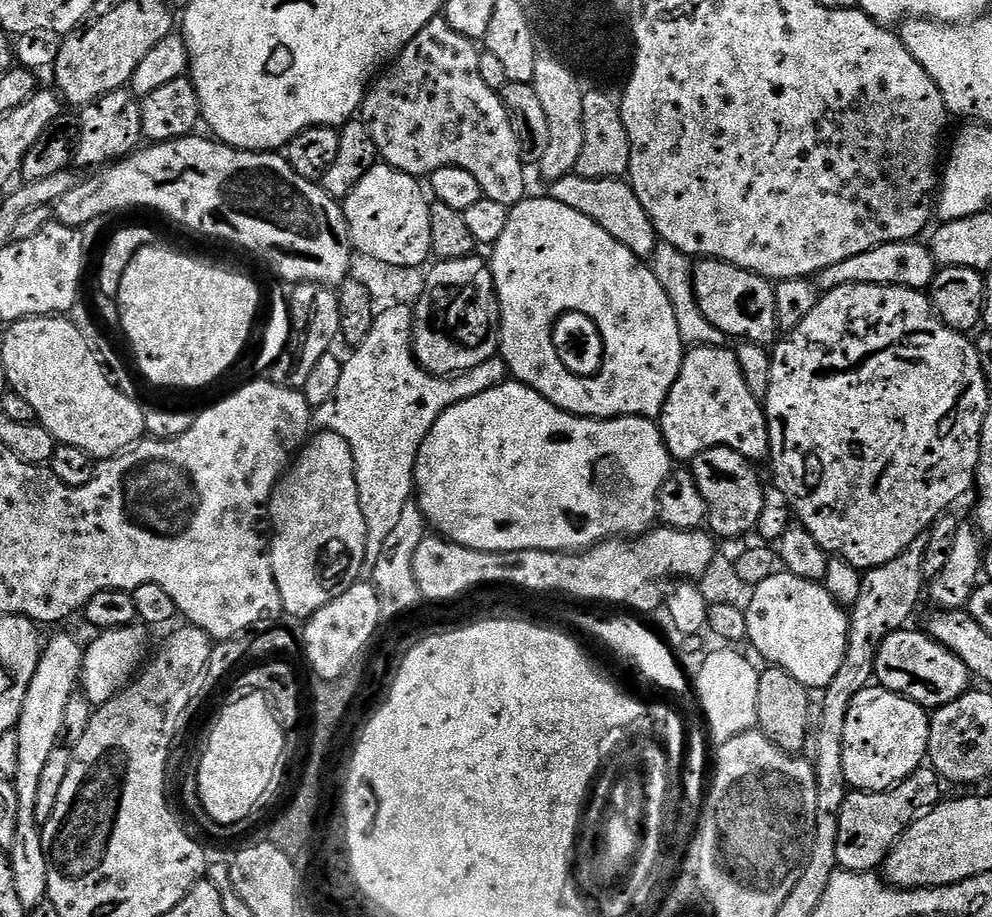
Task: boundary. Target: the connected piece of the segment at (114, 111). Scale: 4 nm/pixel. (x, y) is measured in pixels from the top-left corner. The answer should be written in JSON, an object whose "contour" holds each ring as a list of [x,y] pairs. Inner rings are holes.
{"contour":[[[127,87],[114,90],[93,104],[83,105],[78,123],[74,164],[77,169],[99,170],[107,165],[123,160],[141,147],[142,134],[142,106],[141,97],[135,96]]]}

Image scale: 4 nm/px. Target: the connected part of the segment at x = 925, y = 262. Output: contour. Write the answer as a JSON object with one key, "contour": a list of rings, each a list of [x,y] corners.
{"contour":[[[915,239],[886,242],[882,246],[874,246],[874,250],[866,250],[866,254],[854,254],[854,258],[845,258],[842,262],[834,262],[834,266],[826,266],[826,270],[816,273],[814,283],[821,293],[838,290],[842,286],[851,284],[898,286],[924,292],[931,289],[938,265],[932,257],[931,247],[927,243],[920,243],[919,239]]]}

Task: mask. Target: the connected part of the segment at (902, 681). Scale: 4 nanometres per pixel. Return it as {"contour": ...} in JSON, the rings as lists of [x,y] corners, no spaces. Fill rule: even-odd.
{"contour":[[[901,630],[890,634],[882,642],[876,659],[875,683],[894,694],[904,696],[915,704],[921,704],[925,710],[935,710],[944,704],[954,702],[963,692],[969,691],[970,673],[968,667],[946,646],[933,640],[927,631],[908,632]]]}

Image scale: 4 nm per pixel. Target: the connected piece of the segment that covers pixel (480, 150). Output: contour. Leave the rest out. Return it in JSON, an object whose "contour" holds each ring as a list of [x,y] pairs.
{"contour":[[[437,18],[426,22],[424,29],[367,89],[362,119],[370,130],[370,138],[374,138],[377,157],[391,168],[417,178],[428,178],[434,170],[442,170],[442,166],[458,166],[474,174],[478,186],[482,186],[485,200],[502,202],[502,206],[511,210],[525,199],[527,192],[524,191],[528,188],[528,180],[524,177],[526,165],[520,153],[518,134],[506,114],[506,106],[500,101],[499,91],[486,86],[482,78],[478,66],[480,54],[477,41],[458,34],[448,20]]]}

